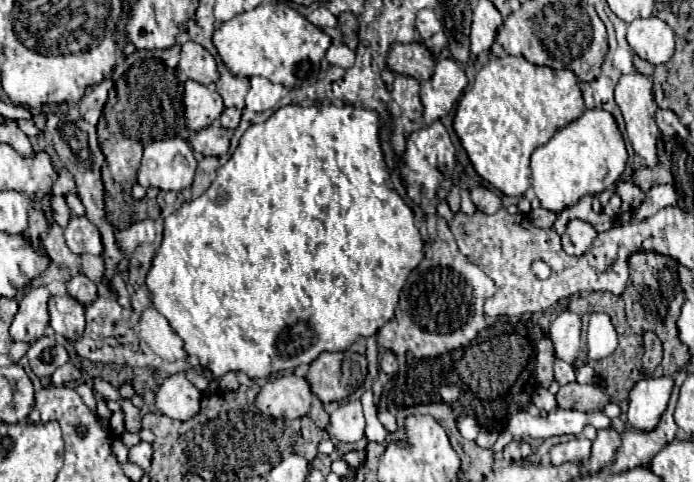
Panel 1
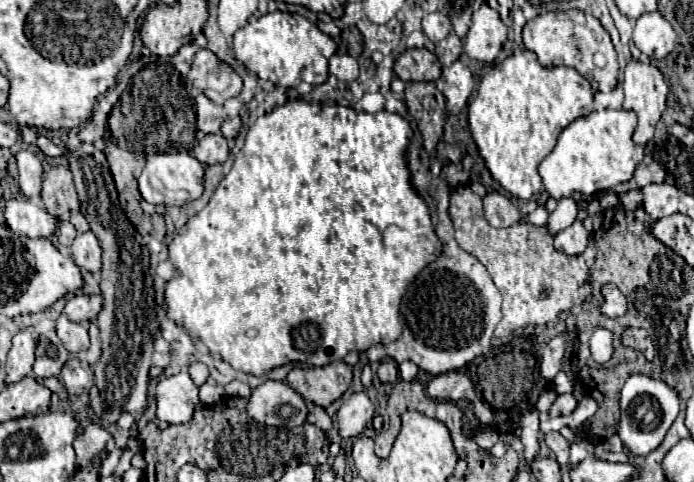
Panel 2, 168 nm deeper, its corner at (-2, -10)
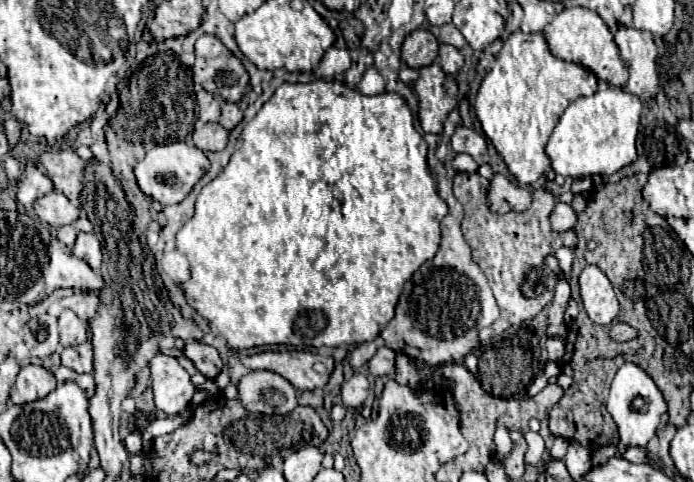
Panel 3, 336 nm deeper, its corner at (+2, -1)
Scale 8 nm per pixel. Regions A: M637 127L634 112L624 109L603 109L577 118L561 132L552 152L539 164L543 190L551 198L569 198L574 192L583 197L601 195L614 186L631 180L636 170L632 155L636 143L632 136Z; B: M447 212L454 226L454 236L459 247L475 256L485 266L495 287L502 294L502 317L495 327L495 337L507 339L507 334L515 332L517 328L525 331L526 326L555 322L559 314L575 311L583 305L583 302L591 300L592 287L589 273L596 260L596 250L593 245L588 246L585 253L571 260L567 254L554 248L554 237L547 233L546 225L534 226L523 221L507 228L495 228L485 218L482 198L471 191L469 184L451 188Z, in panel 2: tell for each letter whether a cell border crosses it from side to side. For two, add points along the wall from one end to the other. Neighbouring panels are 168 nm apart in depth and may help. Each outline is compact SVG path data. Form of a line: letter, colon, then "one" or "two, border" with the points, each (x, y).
A: one
B: one

